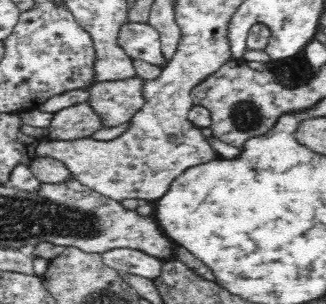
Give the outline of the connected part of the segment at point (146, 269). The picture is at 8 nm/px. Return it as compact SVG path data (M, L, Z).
M114 248L100 254L104 264L120 273L127 272L144 276L150 280L158 278L162 272L162 261L152 261L147 254L133 248Z

